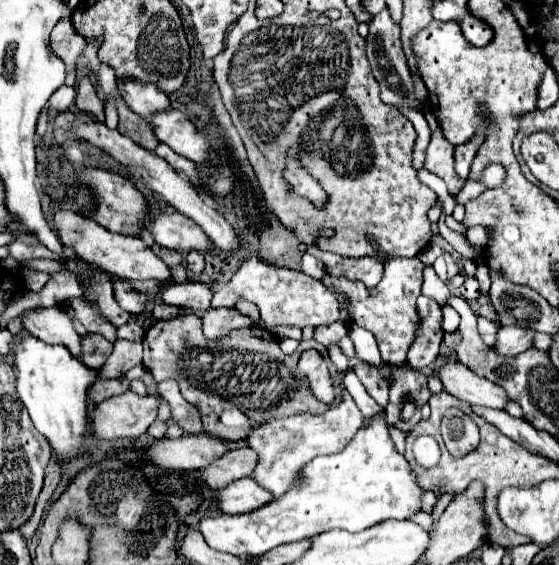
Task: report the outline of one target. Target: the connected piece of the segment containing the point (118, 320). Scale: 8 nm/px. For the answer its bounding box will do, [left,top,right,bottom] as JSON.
[75,263,131,327]

